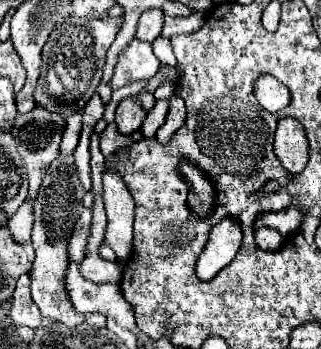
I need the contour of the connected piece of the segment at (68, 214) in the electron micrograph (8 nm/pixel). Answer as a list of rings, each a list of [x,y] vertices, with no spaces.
[[[60,154],[50,164],[46,178],[40,186],[40,192],[36,196],[36,202],[34,202],[36,222],[32,228],[32,244],[36,248],[36,260],[30,270],[30,278],[32,278],[30,288],[32,288],[32,300],[40,308],[42,316],[56,320],[56,322],[70,324],[70,326],[84,322],[84,316],[72,308],[72,302],[68,300],[68,294],[64,292],[64,272],[68,268],[68,250],[66,248],[68,248],[70,232],[72,232],[80,212],[84,210],[84,206],[80,204],[82,196],[84,196],[84,188],[80,186],[74,158]]]

